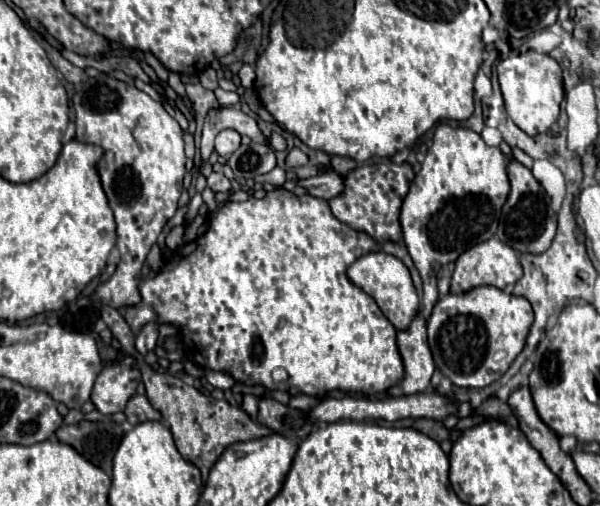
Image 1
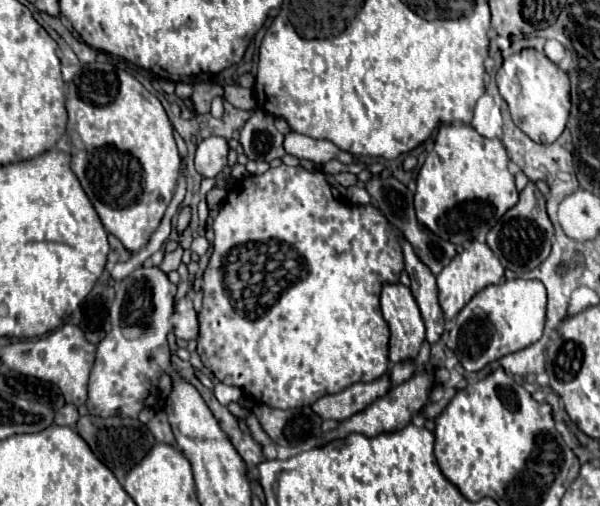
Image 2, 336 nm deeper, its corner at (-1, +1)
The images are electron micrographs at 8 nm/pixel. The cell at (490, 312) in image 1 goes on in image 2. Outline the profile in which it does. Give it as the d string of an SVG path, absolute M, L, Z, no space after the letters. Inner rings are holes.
M505 280L475 294L449 326L449 348L453 348L465 370L477 372L495 358L535 344L545 326L545 286L541 280Z

